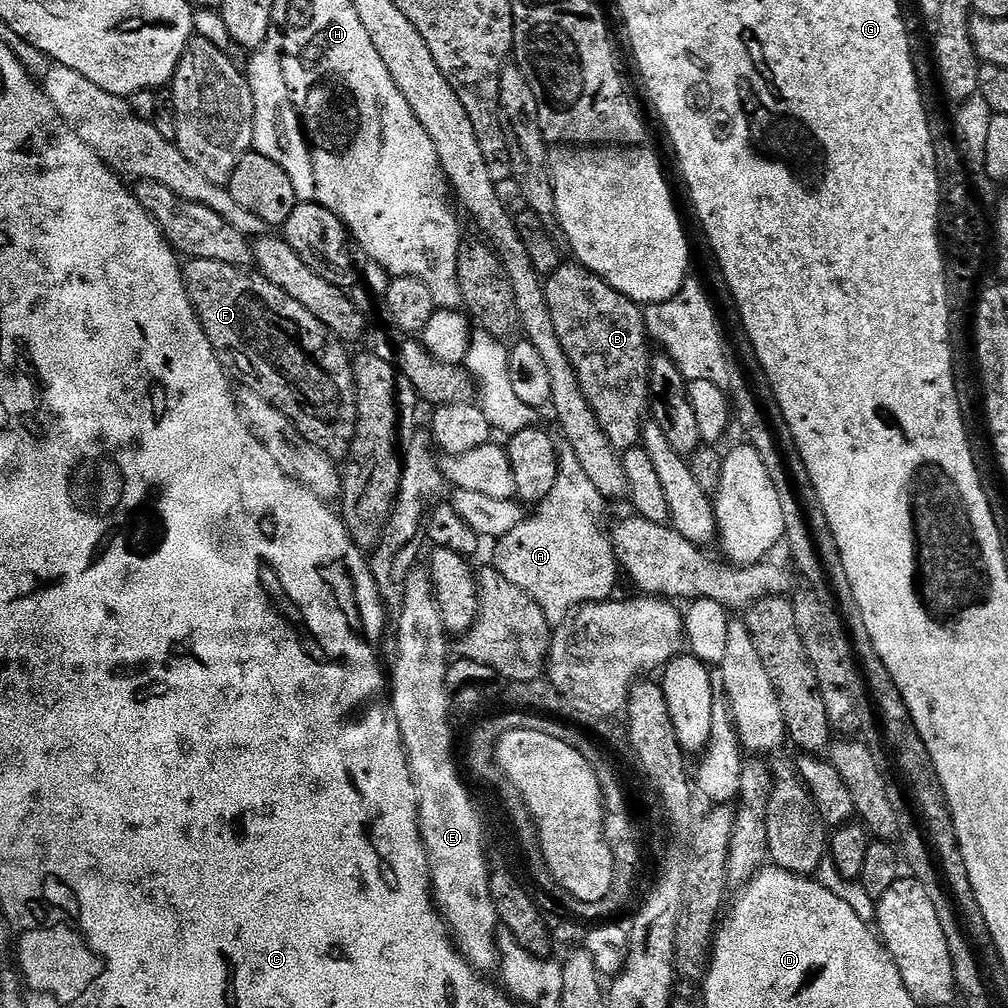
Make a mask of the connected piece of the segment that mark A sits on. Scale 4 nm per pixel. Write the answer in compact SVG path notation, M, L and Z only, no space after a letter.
M563 438L555 441L556 461L558 462L558 478L554 482L554 490L550 490L547 500L539 505L536 517L525 519L524 522L502 538L495 541L496 571L506 578L518 590L522 590L540 607L541 614L548 619L549 625L559 626L569 619L585 604L598 604L613 595L616 588L616 572L618 576L618 561L614 540L611 535L604 536L600 528L588 528L584 520L575 520L568 508L592 508L602 500L600 491L590 482L586 470L582 470L582 462L578 462L578 454L574 454L574 446Z

